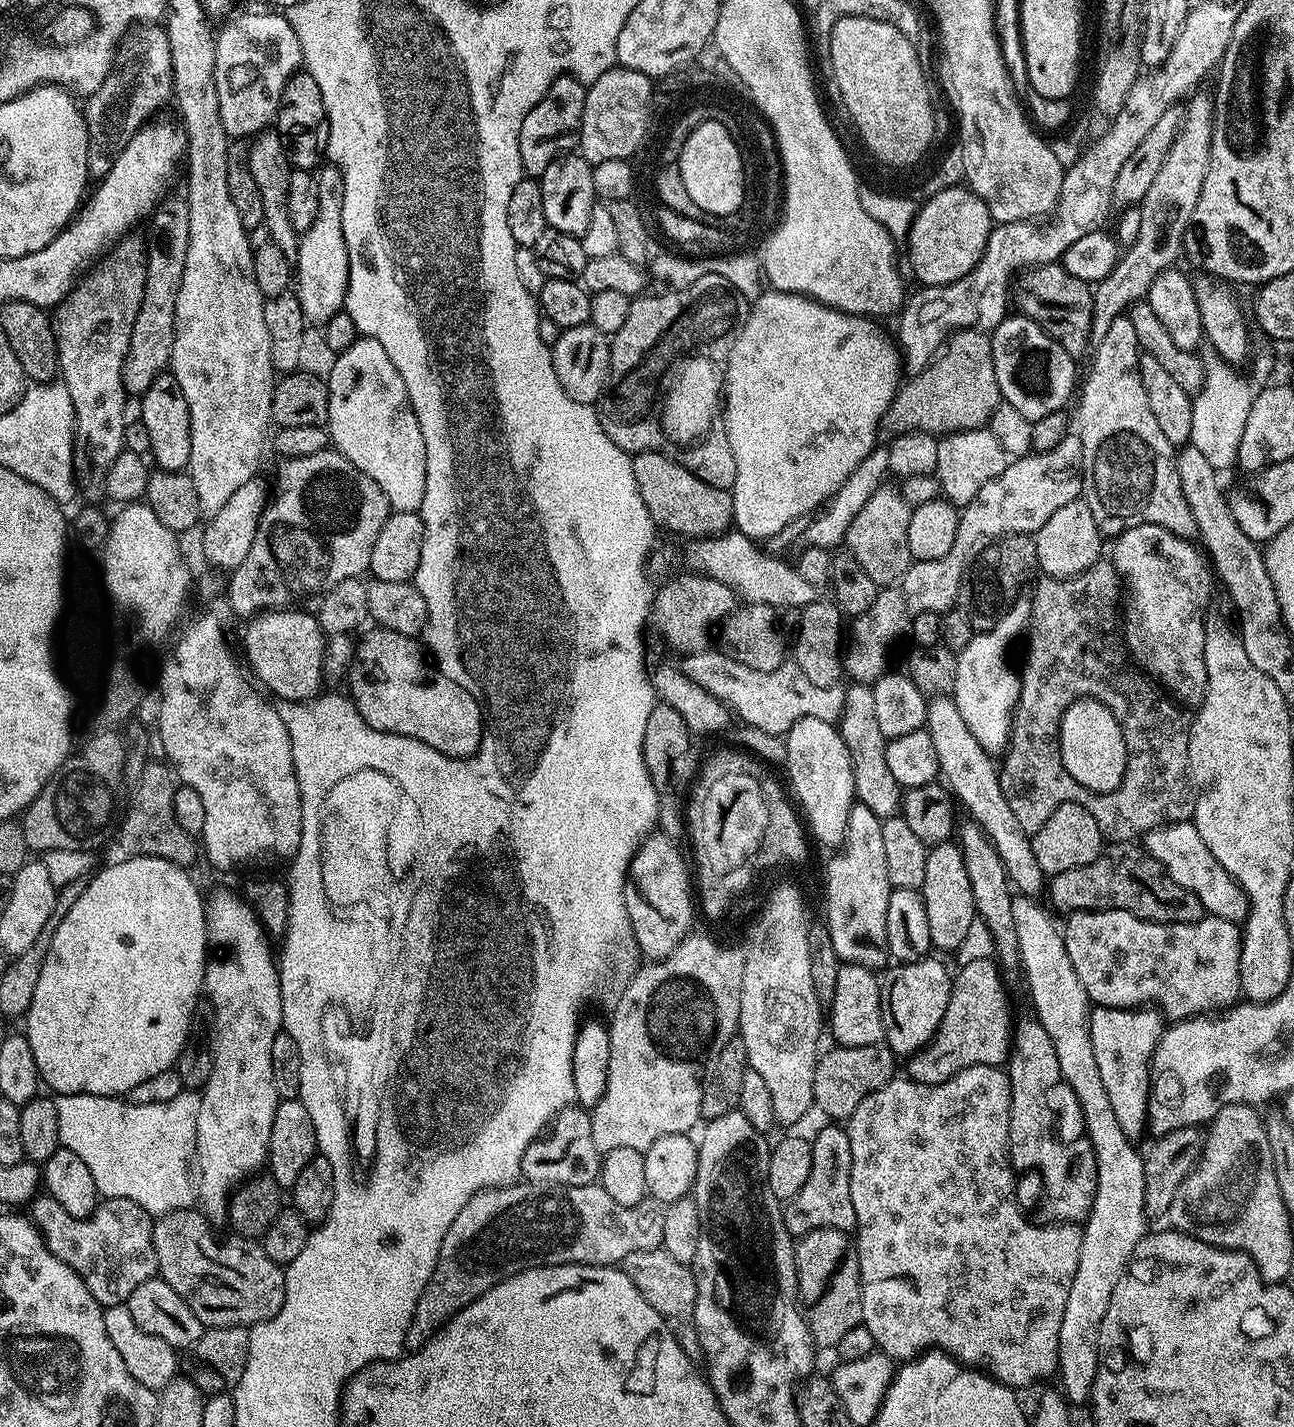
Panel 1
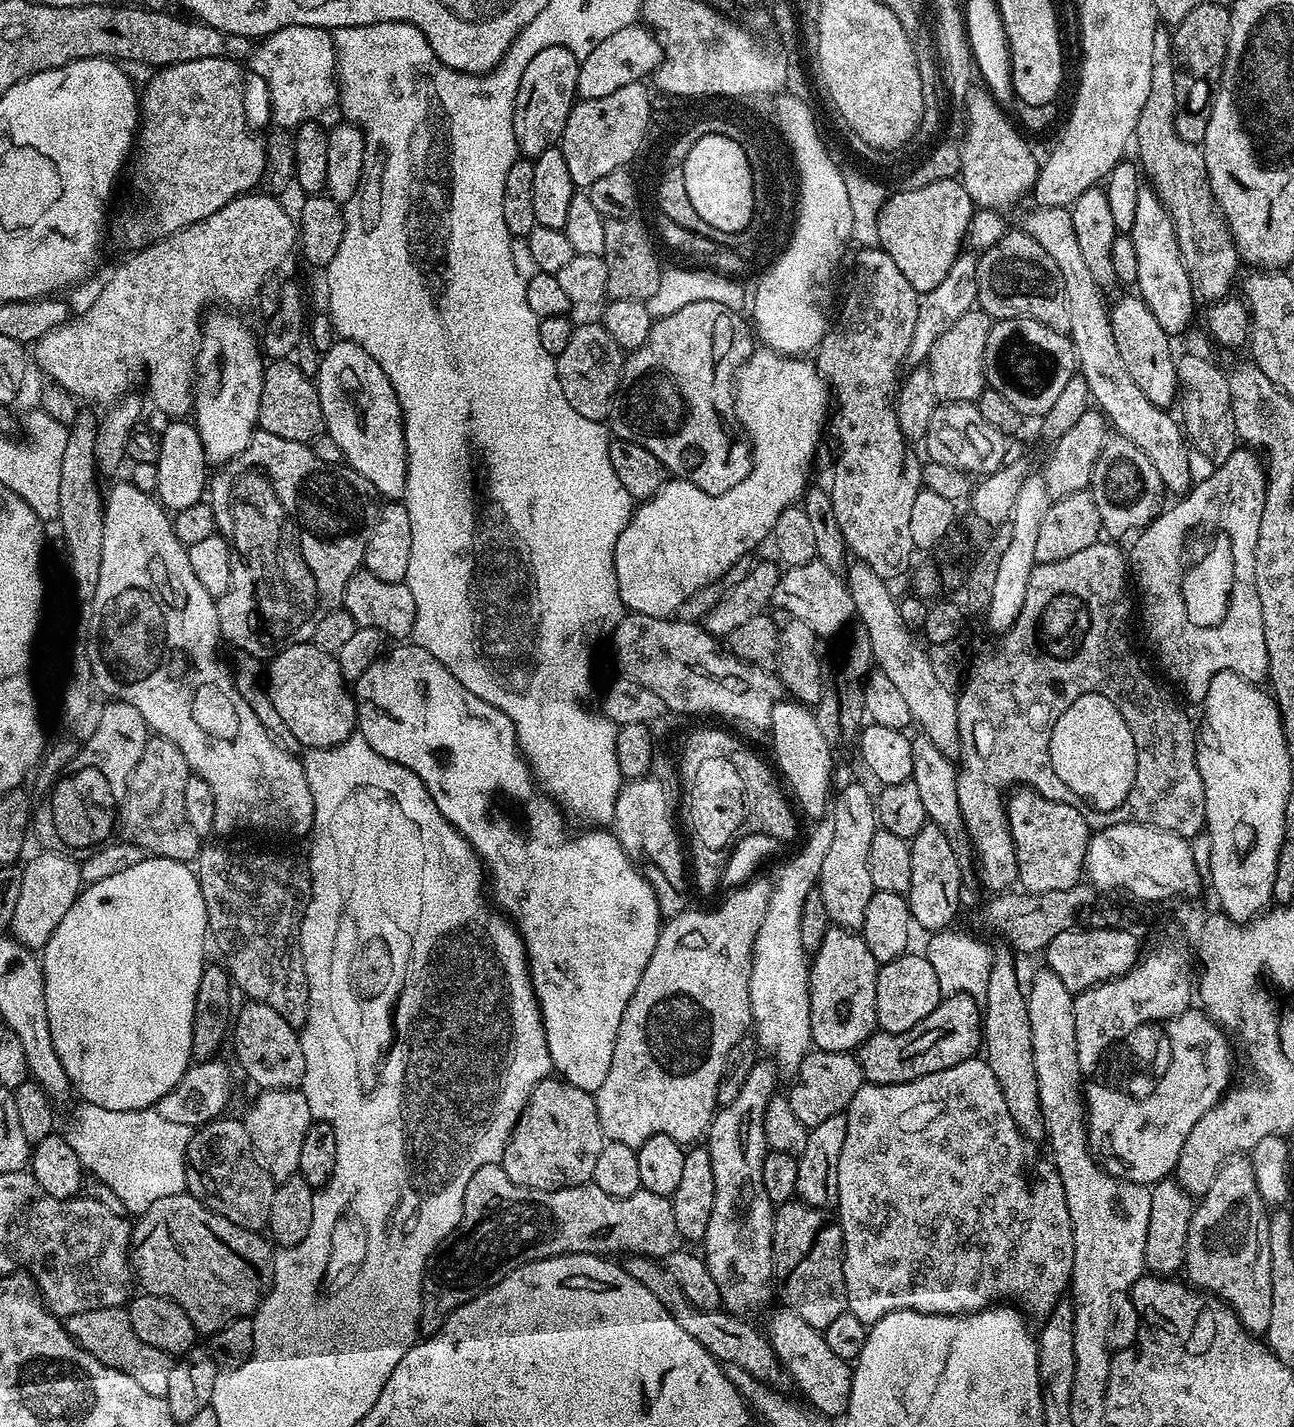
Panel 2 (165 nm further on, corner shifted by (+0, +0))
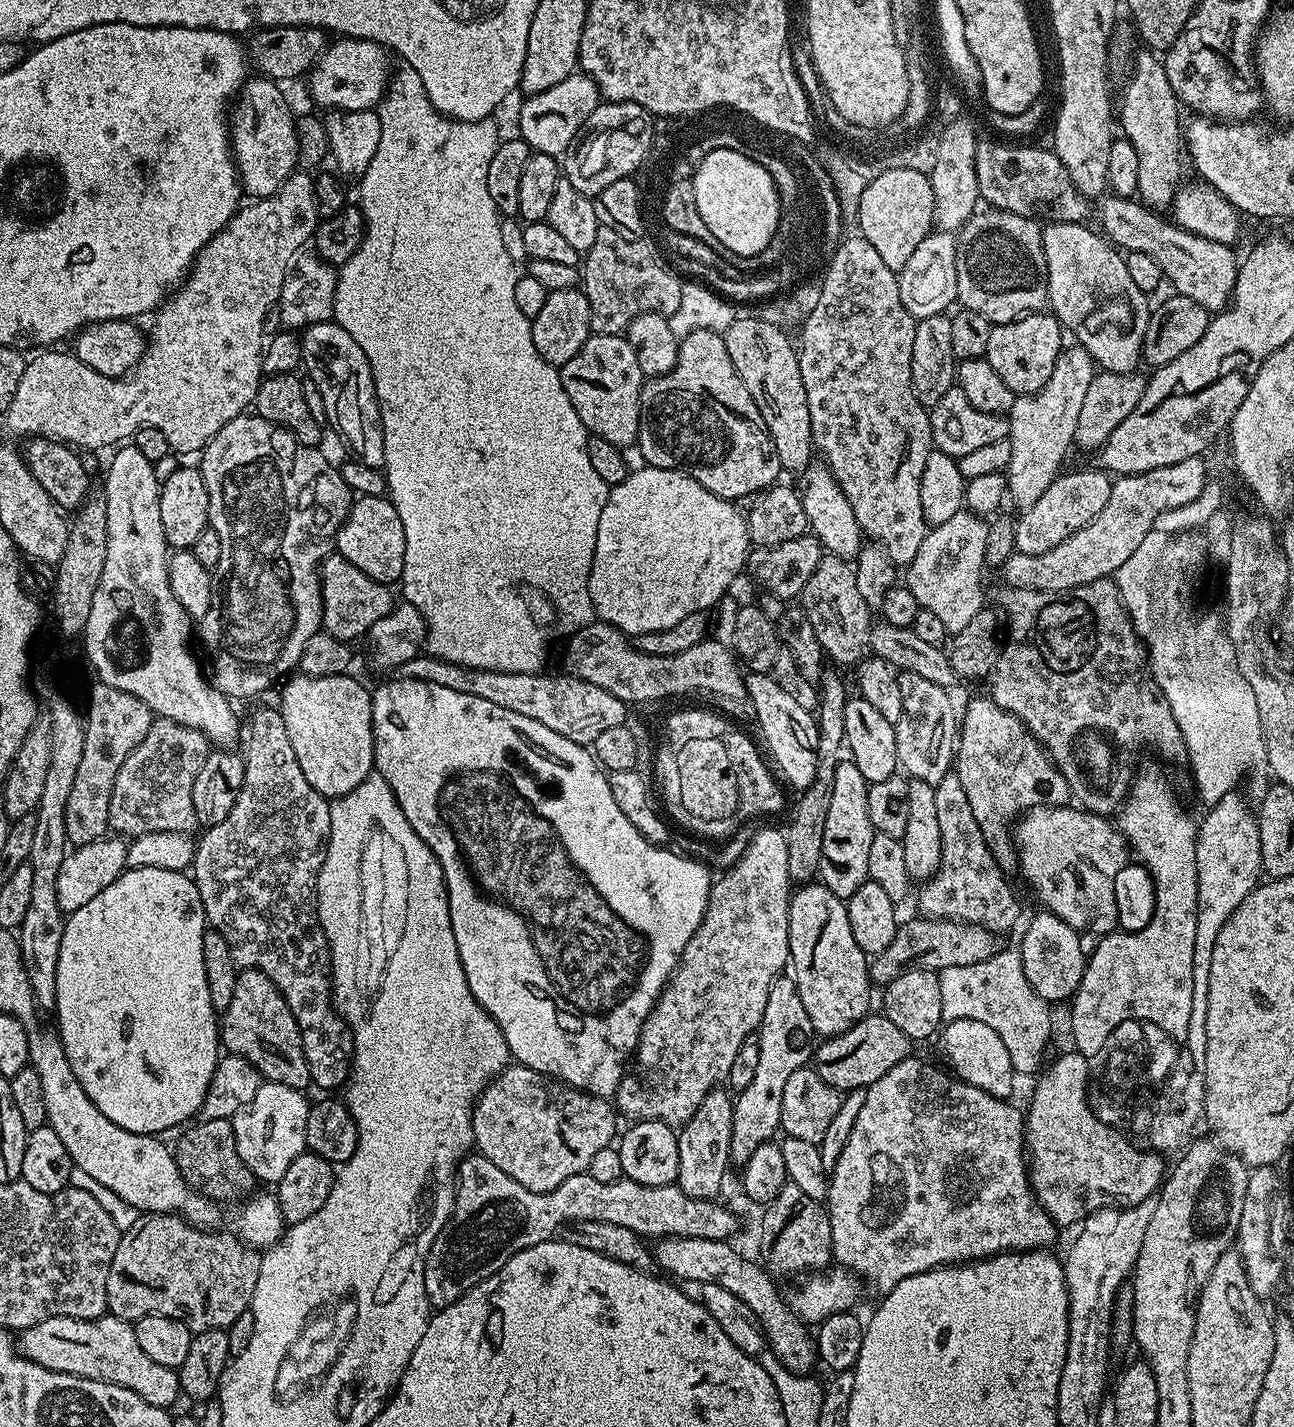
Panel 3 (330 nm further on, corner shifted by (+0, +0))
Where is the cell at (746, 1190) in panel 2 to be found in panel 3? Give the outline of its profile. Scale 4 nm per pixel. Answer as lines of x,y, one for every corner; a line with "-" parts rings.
781,974
770,986
770,995
766,997
766,1014
758,1029
758,1067
754,1079
734,1100
734,1126
730,1134
730,1161
733,1165
743,1166
758,1146
769,1143
775,1137
772,1135
781,1131
782,1093
786,1091
786,1081
794,1070
805,1067
813,1056
814,1033
810,1017
802,1007
802,998
798,998
798,986
791,975

